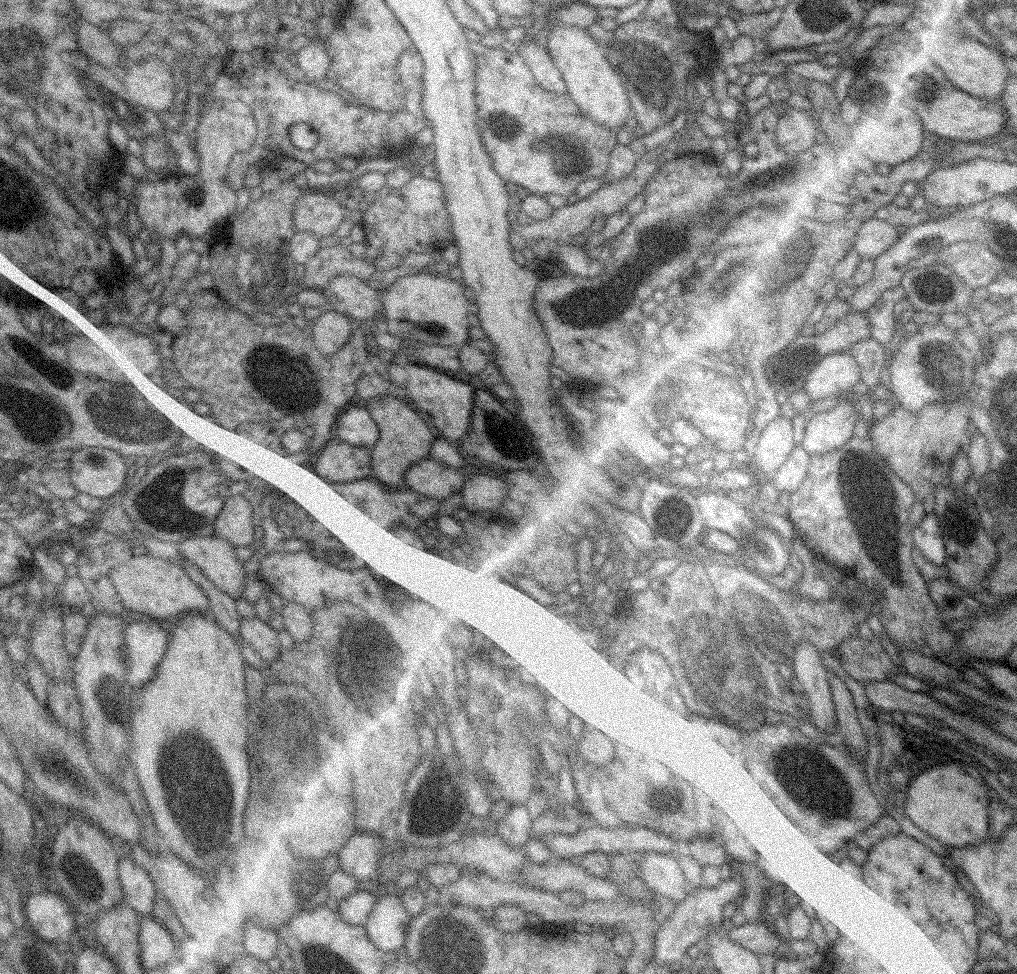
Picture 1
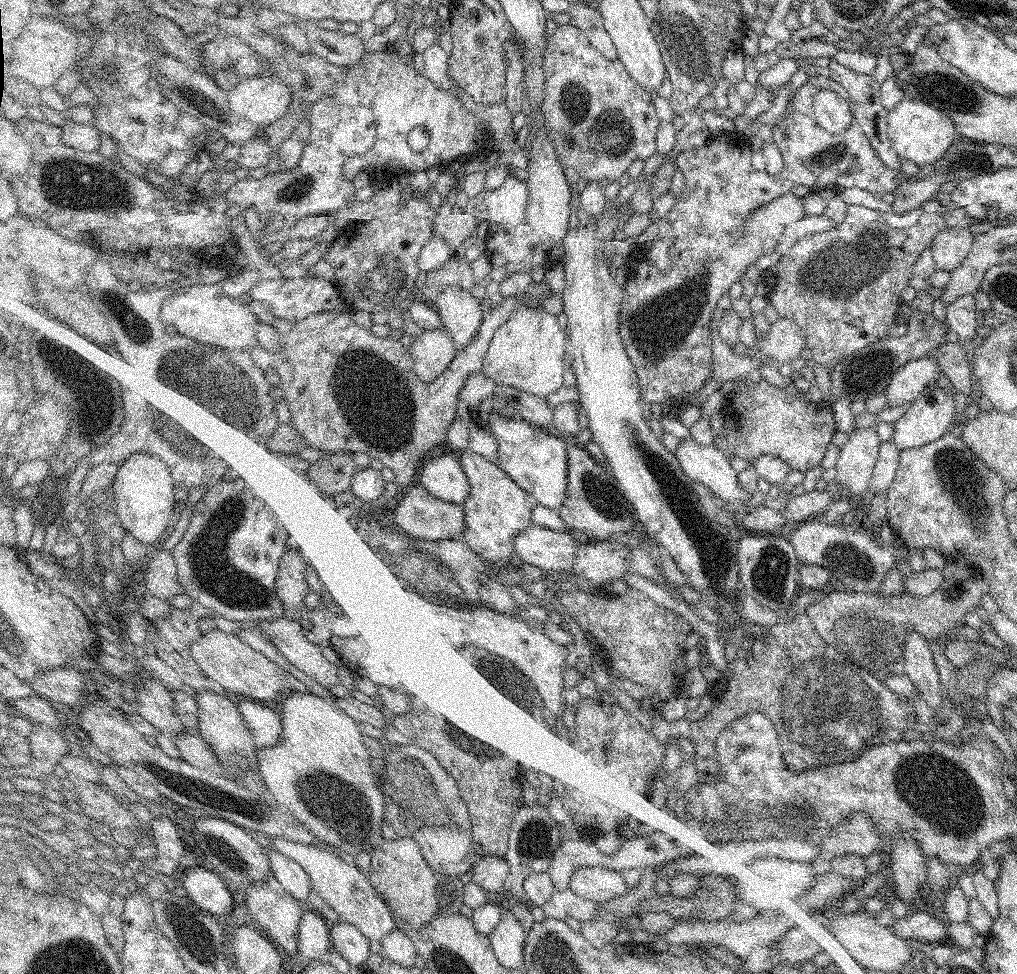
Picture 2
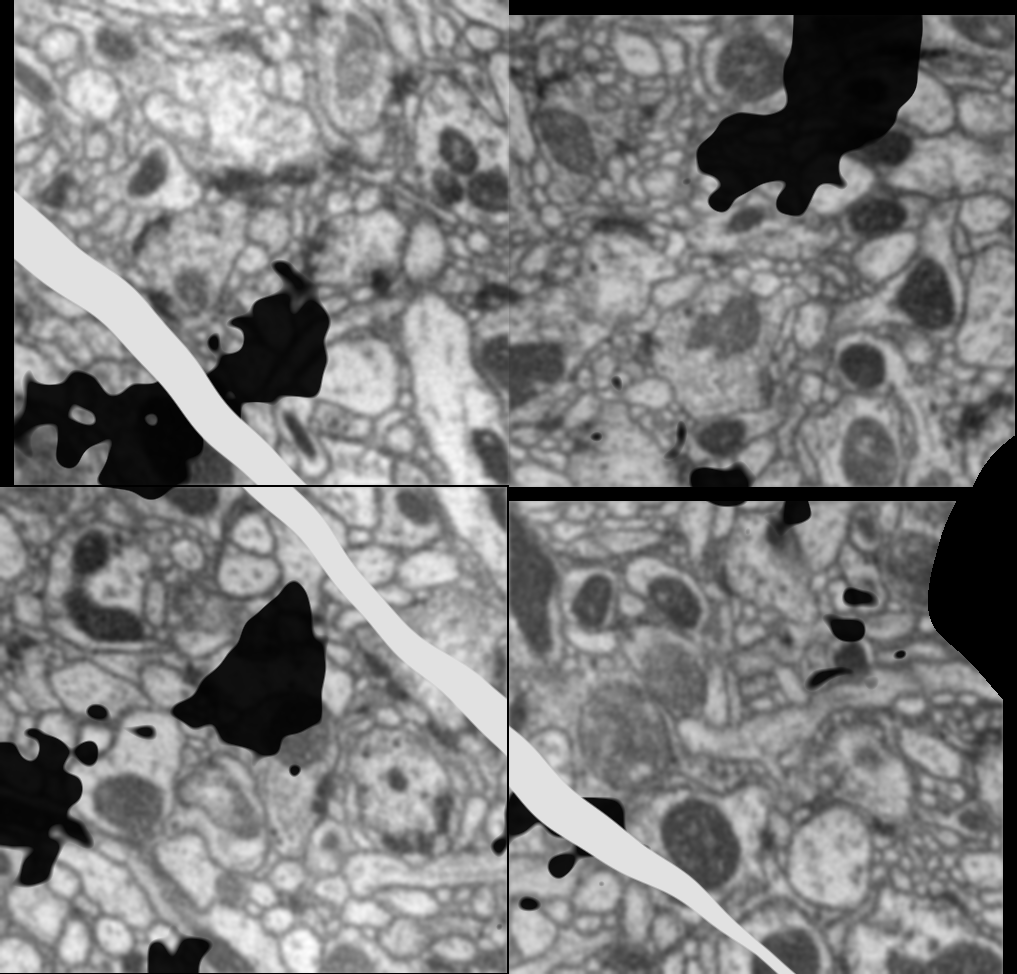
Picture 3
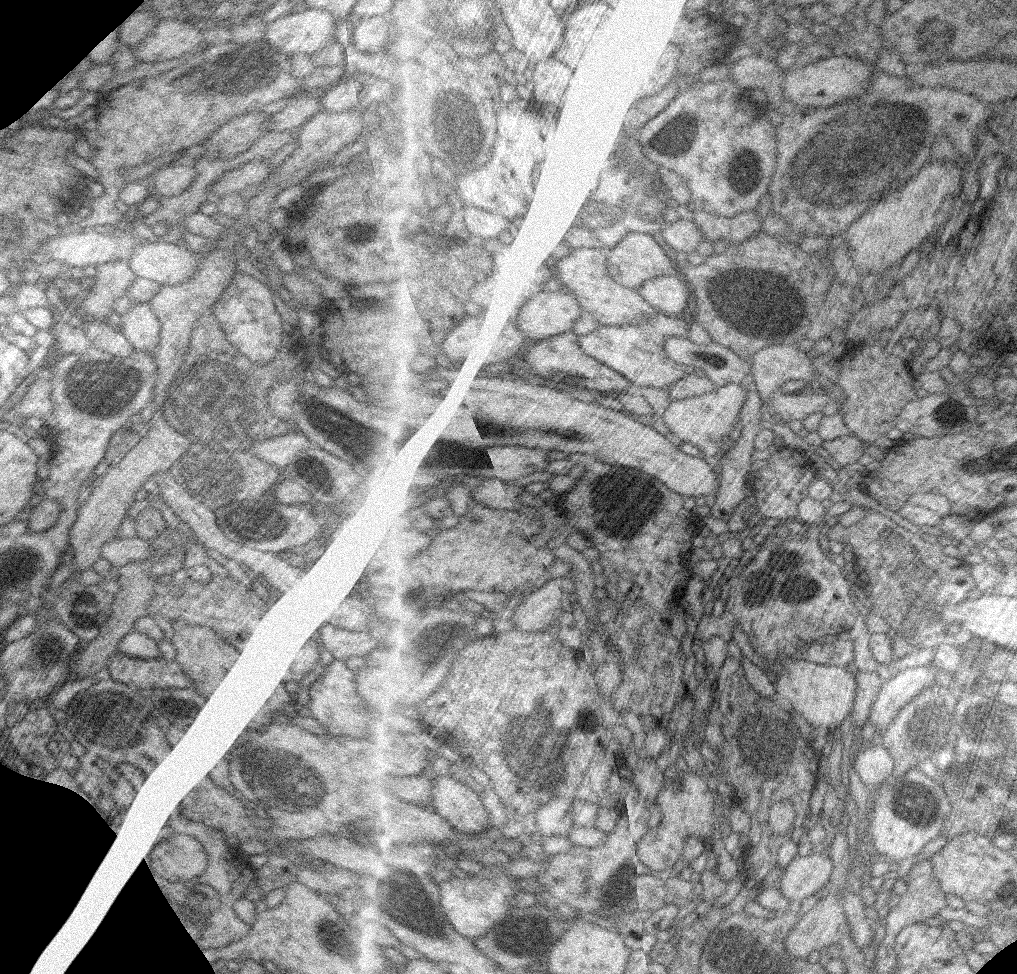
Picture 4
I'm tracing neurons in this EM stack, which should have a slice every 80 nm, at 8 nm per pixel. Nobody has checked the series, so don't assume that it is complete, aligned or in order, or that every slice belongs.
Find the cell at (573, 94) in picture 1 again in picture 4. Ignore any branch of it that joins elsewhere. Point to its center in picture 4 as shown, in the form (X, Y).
(825, 696)

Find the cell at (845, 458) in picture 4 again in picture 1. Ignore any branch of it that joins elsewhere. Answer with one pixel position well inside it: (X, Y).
(317, 213)

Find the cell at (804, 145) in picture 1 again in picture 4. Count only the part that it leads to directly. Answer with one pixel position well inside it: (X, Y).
(690, 806)

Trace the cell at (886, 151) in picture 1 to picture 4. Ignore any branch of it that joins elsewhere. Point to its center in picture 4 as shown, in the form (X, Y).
(589, 952)

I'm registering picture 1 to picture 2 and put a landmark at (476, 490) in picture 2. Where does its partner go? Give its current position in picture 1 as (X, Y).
(380, 430)

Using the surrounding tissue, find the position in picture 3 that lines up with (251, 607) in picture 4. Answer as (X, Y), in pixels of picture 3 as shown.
(743, 546)

